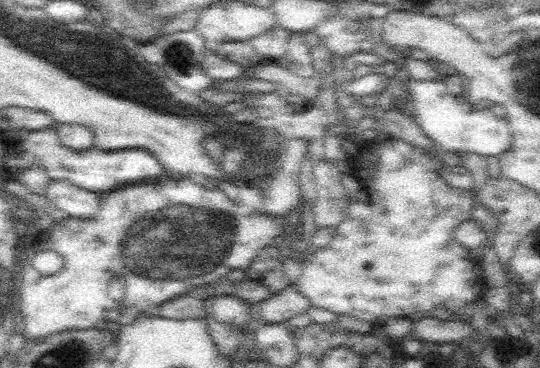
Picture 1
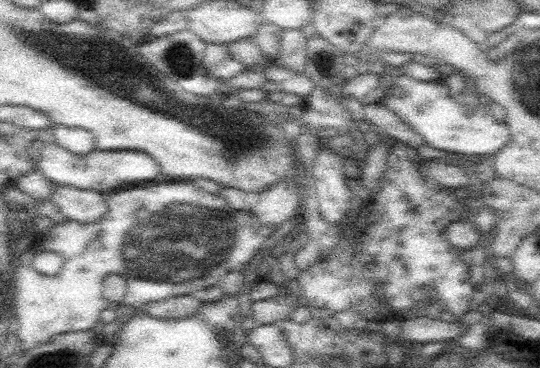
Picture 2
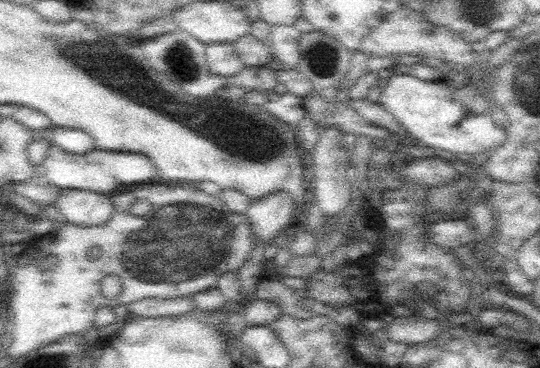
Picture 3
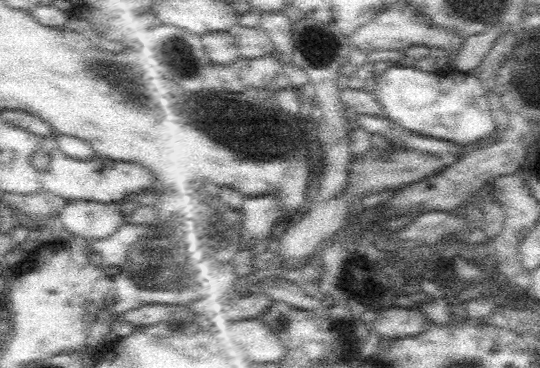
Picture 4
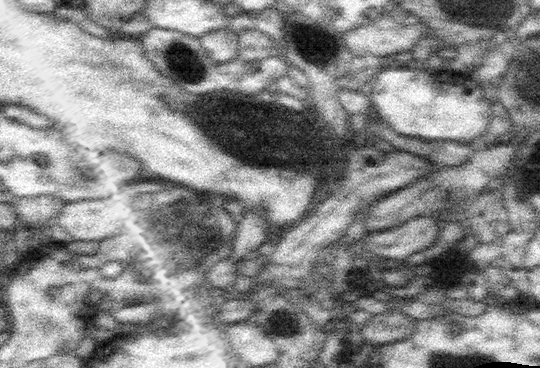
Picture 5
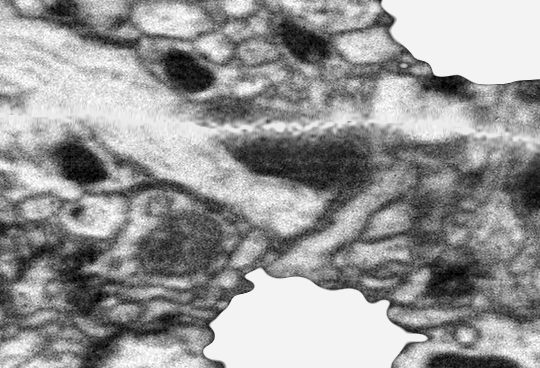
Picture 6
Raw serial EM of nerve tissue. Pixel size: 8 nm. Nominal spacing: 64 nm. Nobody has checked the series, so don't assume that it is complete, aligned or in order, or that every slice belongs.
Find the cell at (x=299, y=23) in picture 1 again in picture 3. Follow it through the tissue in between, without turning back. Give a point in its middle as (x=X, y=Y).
(x=278, y=11)

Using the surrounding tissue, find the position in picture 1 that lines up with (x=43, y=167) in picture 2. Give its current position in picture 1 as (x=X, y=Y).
(x=43, y=167)

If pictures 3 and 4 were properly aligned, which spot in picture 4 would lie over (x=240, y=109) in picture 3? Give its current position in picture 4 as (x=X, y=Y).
(x=237, y=101)

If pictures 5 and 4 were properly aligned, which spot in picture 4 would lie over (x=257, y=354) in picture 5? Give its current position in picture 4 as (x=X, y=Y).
(x=256, y=352)

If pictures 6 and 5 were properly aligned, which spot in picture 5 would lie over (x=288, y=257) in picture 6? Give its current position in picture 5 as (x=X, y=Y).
(x=279, y=250)

